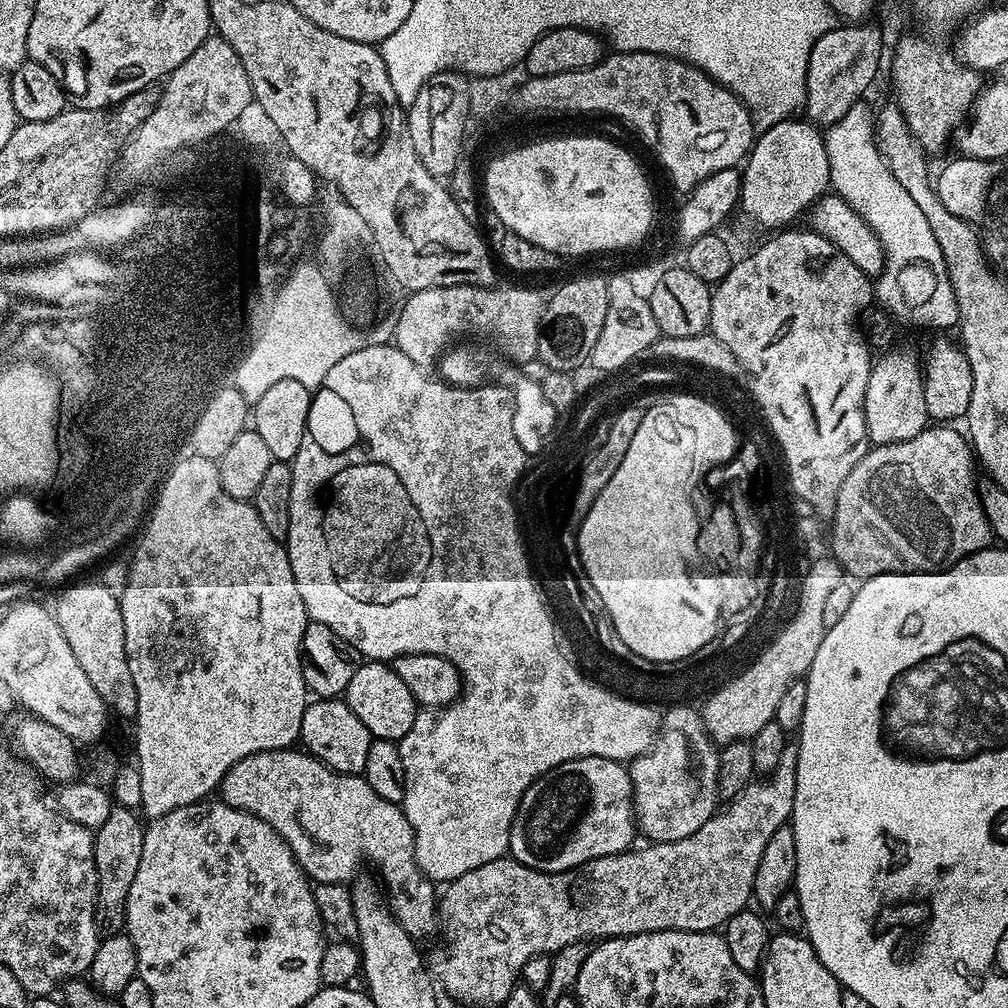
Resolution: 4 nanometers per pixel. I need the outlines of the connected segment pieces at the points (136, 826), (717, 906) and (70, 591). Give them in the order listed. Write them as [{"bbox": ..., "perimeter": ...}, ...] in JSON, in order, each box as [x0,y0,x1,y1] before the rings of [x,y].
[{"bbox":[94,807,145,934],"perimeter":[[[113,807],[106,822],[94,832],[94,862],[98,874],[96,926],[104,934],[124,932],[126,898],[130,898],[130,885],[134,882],[134,874],[138,874],[138,862],[142,862],[145,825],[140,824],[141,817],[137,816],[128,808]]]},{"bbox":[430,743,796,1006],"perimeter":[[[785,743],[782,750],[782,758],[778,758],[778,764],[772,772],[767,773],[766,778],[753,779],[738,795],[727,801],[728,809],[717,811],[710,817],[690,838],[682,838],[665,844],[649,843],[649,848],[633,847],[626,852],[610,854],[602,858],[594,858],[586,862],[580,868],[571,868],[565,872],[539,872],[525,864],[519,864],[517,860],[505,858],[486,862],[486,866],[478,866],[478,870],[470,870],[462,874],[462,878],[447,881],[445,892],[438,896],[438,916],[441,921],[448,920],[448,929],[444,932],[445,944],[436,952],[436,961],[431,961],[430,971],[438,981],[439,987],[444,988],[456,1000],[464,1004],[496,1004],[503,1006],[506,998],[517,987],[520,980],[520,972],[530,962],[530,958],[541,954],[555,954],[571,944],[581,942],[599,942],[613,936],[633,936],[634,934],[646,934],[647,932],[661,932],[662,930],[686,930],[687,932],[711,932],[723,929],[727,920],[734,914],[745,911],[752,900],[752,887],[754,886],[754,874],[758,874],[758,862],[762,862],[762,850],[766,850],[766,842],[770,842],[770,834],[781,828],[783,824],[792,819],[792,807],[794,806],[794,786],[796,785],[796,745]]]},{"bbox":[54,582,138,717],"perimeter":[[[101,582],[78,583],[69,583],[56,600],[54,615],[62,630],[62,638],[70,642],[70,650],[74,650],[78,666],[82,666],[86,678],[90,678],[90,686],[98,690],[109,709],[115,715],[117,712],[120,716],[135,717],[138,698],[134,678],[130,678],[130,666],[126,662],[126,634],[122,630],[120,601]]]}]

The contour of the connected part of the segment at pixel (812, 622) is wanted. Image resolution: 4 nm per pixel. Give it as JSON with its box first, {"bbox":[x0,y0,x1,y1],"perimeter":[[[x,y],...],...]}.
{"bbox":[708,554,846,741],"perimeter":[[[820,554],[809,568],[803,569],[802,576],[804,581],[800,584],[798,610],[796,612],[795,609],[791,613],[786,624],[787,632],[769,648],[764,658],[748,675],[740,677],[740,680],[720,692],[708,705],[708,725],[712,728],[710,736],[733,741],[751,741],[750,733],[757,732],[757,729],[775,721],[778,702],[782,699],[783,692],[790,687],[790,682],[807,677],[814,662],[814,654],[818,654],[818,646],[822,646],[826,631],[822,622],[822,609],[826,607],[826,598],[837,588],[838,582],[845,580],[846,573],[831,555]]]}

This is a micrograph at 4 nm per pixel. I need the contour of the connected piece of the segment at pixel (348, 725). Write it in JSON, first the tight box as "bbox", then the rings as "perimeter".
{"bbox":[300,698,373,776],"perimeter":[[[343,698],[313,699],[302,714],[300,740],[303,747],[328,768],[344,772],[347,776],[359,776],[363,773],[373,739],[370,730],[362,726],[362,718],[358,718],[358,714],[350,710],[348,701]]]}

